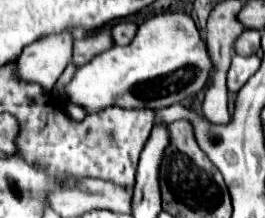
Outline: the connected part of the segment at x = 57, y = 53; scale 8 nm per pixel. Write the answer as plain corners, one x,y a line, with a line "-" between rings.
72,34
46,36
26,46
18,58
16,78
28,84
42,86
44,92
52,92
64,68
72,58

